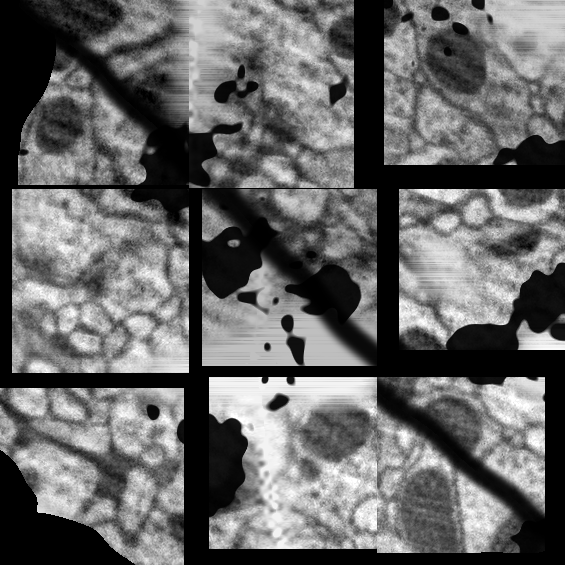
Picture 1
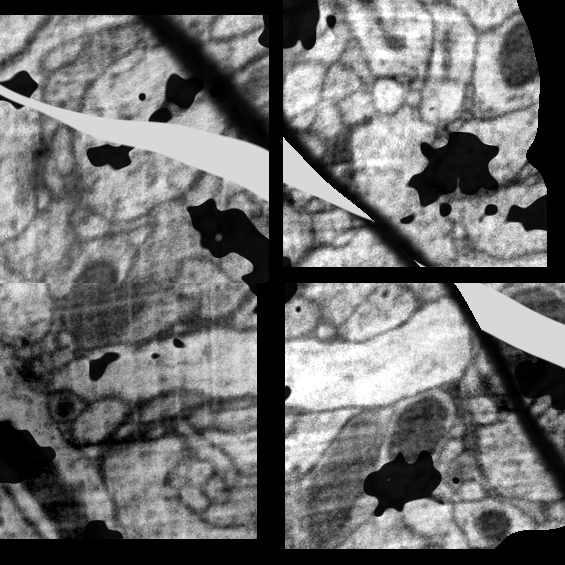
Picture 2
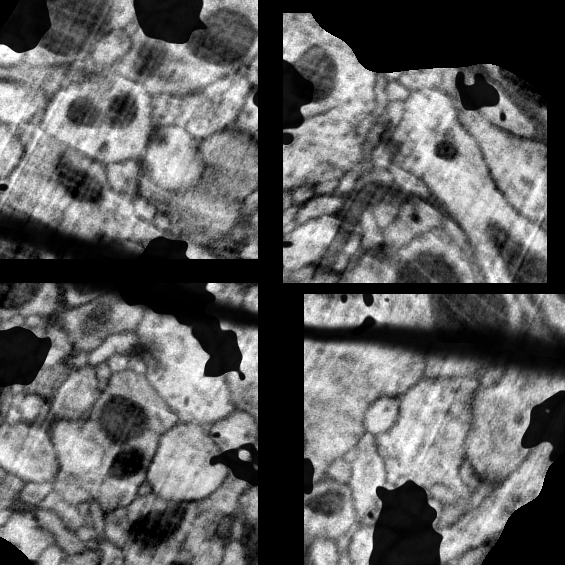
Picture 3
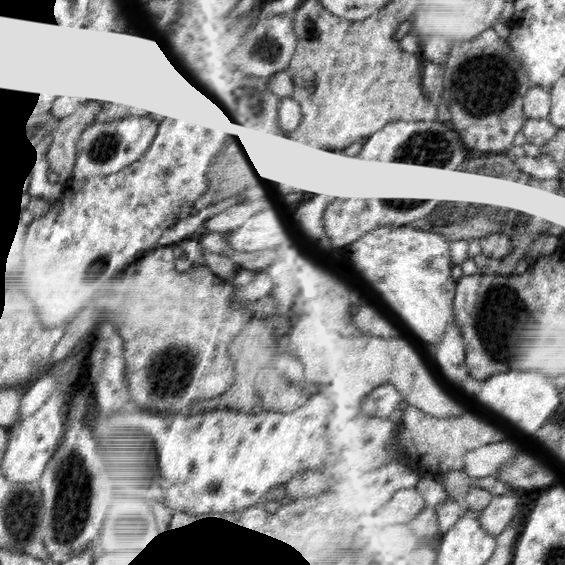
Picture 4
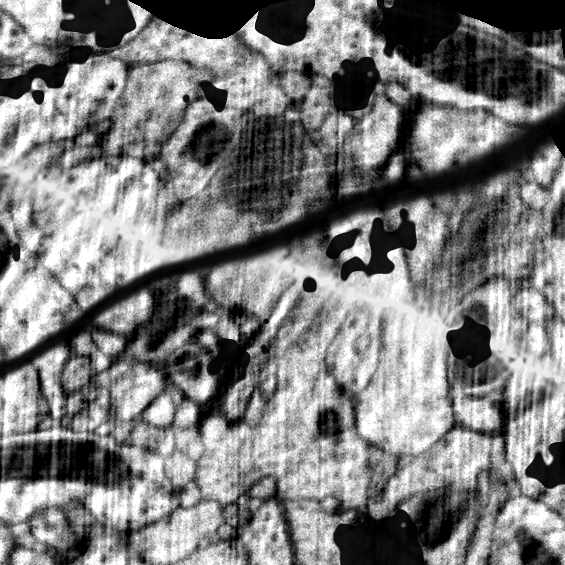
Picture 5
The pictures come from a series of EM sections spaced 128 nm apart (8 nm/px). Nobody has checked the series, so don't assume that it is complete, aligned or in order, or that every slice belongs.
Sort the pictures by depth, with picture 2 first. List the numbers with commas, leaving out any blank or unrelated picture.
2, 5, 3, 1, 4

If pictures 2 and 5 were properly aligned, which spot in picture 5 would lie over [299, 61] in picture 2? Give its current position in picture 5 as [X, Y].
[122, 394]

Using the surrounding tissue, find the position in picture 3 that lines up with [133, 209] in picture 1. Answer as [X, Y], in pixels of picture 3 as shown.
[450, 376]

